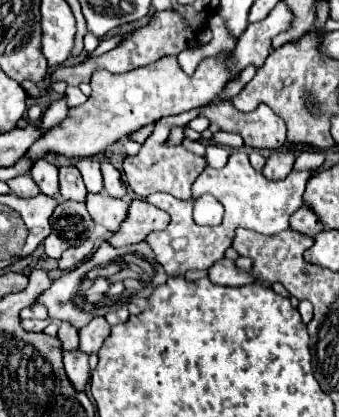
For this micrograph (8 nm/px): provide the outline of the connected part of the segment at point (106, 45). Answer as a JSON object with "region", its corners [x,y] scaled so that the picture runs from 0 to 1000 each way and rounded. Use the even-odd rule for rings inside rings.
{"region":[[[348,82],[348,86],[336,86],[336,91],[301,91],[301,96],[295,96],[295,110],[289,110],[277,125],[260,125],[260,129],[248,134],[248,144],[271,139],[271,134],[295,134],[295,129],[330,120],[330,115],[336,115],[360,91],[366,91],[366,82]]]}

